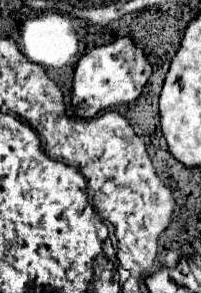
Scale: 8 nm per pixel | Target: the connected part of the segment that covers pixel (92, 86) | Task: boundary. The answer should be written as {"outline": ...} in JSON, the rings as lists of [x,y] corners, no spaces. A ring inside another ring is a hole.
{"outline":[[[121,37],[115,43],[95,47],[93,51],[89,51],[79,59],[73,73],[71,103],[75,107],[75,113],[81,119],[87,119],[87,117],[95,117],[107,107],[131,103],[141,95],[149,77],[151,77],[151,65],[145,59],[143,51],[135,47],[129,37]]]}

